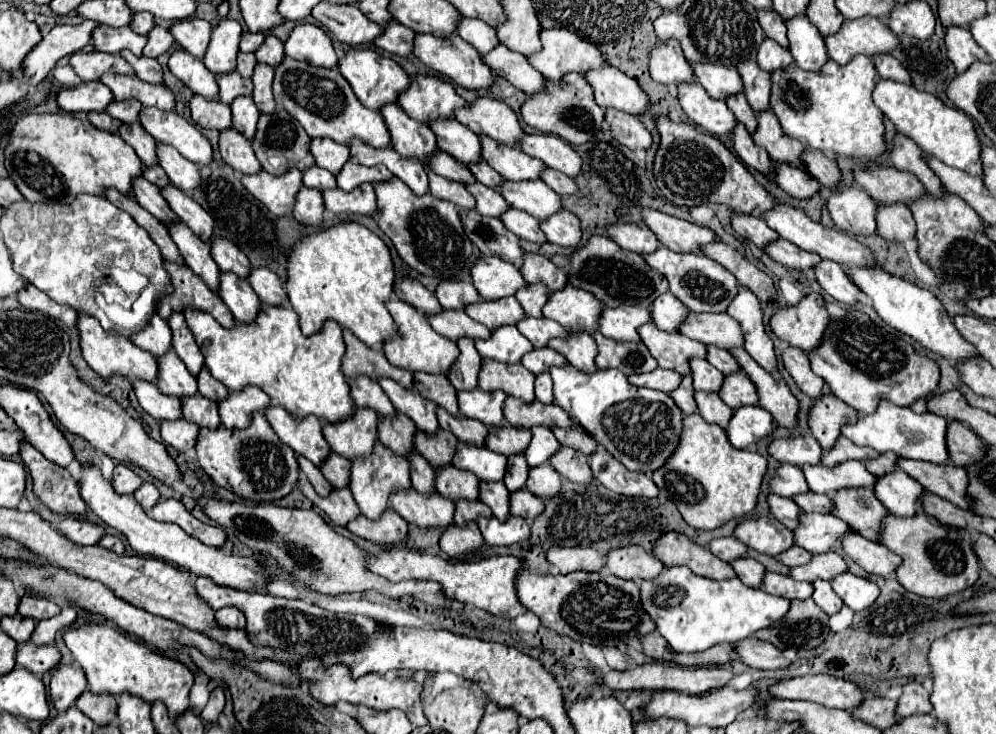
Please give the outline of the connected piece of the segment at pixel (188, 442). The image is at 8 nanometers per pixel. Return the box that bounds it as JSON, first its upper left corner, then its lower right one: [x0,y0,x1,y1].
[160,417,198,451]

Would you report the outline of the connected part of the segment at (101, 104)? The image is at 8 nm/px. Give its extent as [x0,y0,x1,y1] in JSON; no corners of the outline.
[56,81,112,113]

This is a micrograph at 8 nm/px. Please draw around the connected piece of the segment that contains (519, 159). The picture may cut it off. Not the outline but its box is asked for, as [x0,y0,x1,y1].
[480,135,544,181]

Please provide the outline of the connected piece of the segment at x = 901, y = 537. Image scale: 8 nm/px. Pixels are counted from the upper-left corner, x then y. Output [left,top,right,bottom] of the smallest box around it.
[880,511,980,597]

